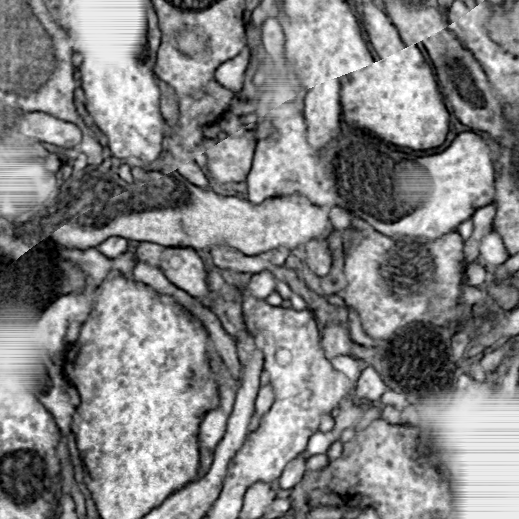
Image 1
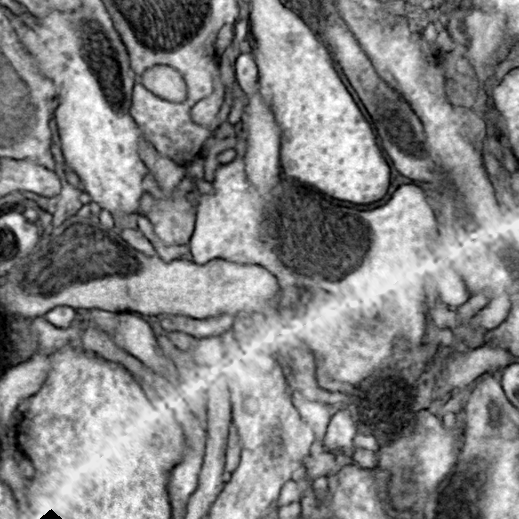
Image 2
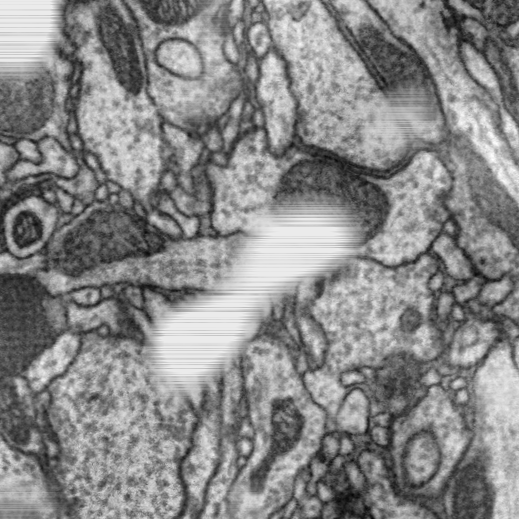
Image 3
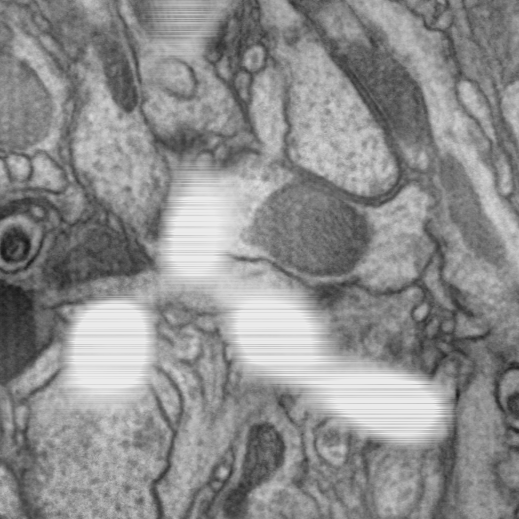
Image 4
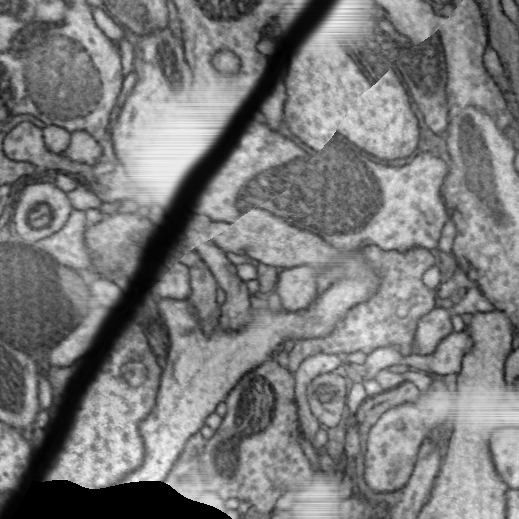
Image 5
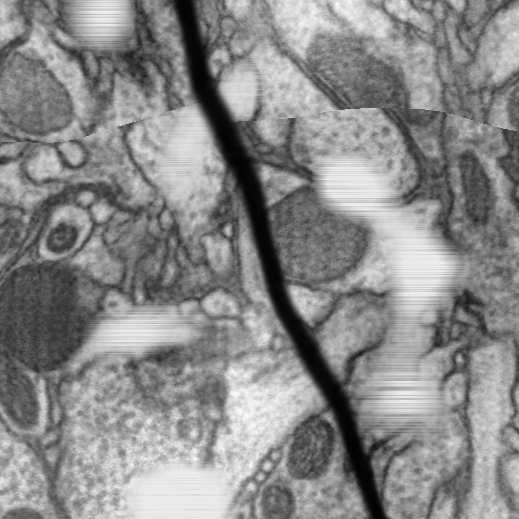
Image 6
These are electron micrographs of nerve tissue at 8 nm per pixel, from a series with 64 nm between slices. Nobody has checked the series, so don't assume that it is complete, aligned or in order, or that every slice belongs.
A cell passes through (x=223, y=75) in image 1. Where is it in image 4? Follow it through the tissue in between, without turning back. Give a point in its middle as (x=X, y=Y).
(x=222, y=68)

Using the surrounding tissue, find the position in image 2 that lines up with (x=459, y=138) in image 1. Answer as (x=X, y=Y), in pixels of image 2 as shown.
(x=400, y=190)

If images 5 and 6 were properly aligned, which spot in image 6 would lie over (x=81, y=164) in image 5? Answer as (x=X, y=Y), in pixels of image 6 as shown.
(x=102, y=175)

